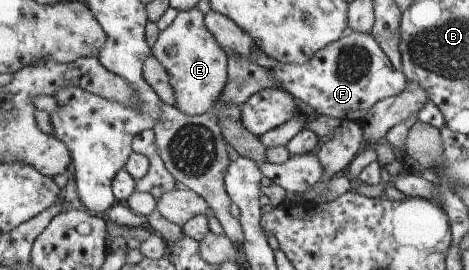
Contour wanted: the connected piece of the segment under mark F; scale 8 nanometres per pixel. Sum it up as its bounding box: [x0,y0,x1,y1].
[268,32,409,123]

